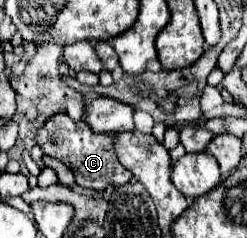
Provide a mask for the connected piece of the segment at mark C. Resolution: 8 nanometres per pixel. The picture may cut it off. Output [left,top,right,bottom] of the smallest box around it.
[39,114,133,190]

